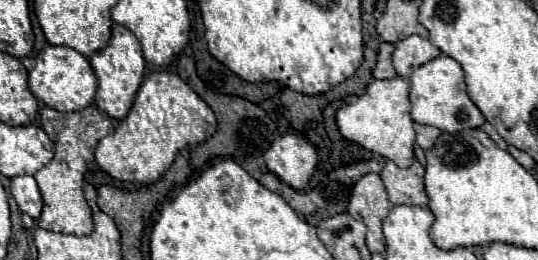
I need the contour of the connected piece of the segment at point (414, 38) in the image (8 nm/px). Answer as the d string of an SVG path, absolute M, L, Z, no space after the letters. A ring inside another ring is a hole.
M410 35L396 43L396 51L392 59L394 59L394 69L398 71L398 75L402 79L410 79L412 69L424 65L430 59L436 59L438 55L442 55L442 51L434 47L428 39L420 35Z

